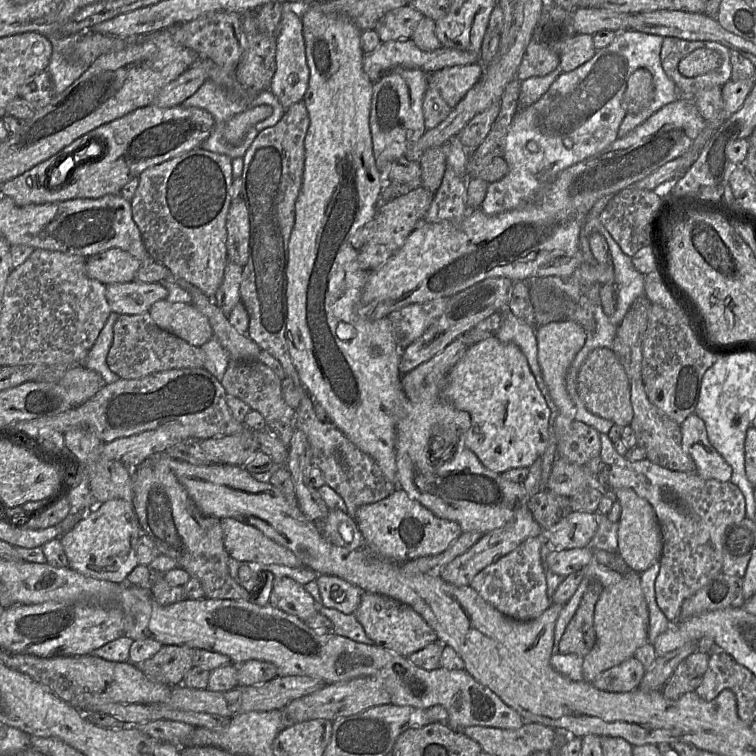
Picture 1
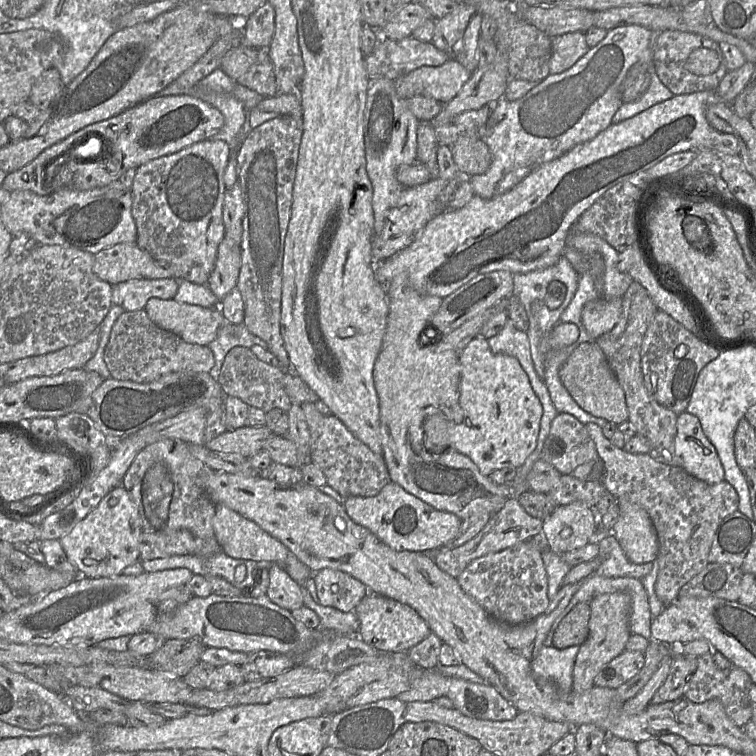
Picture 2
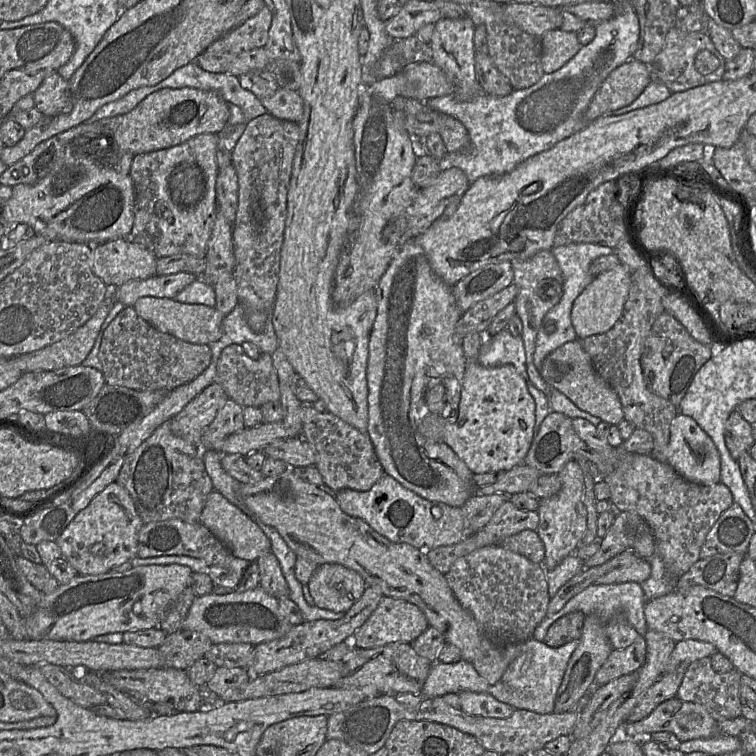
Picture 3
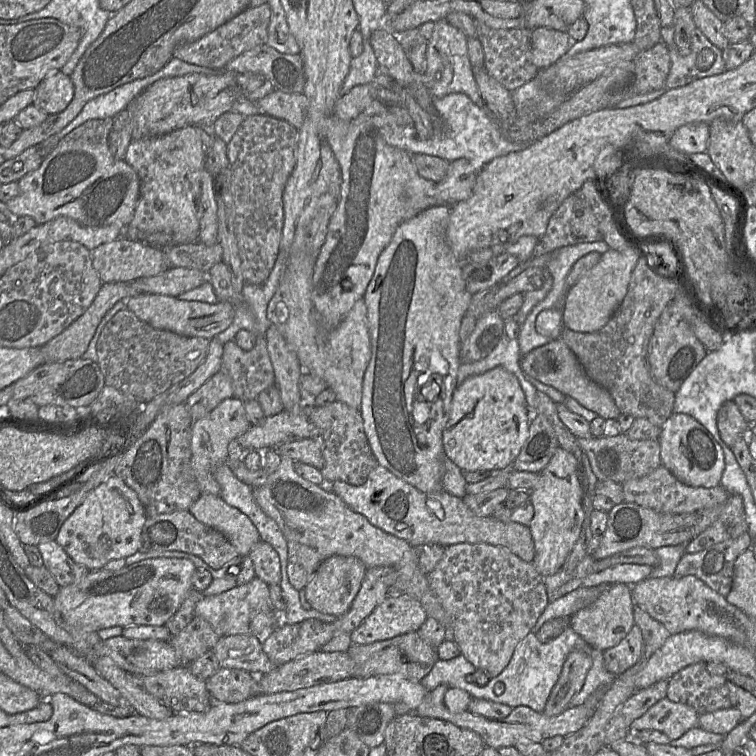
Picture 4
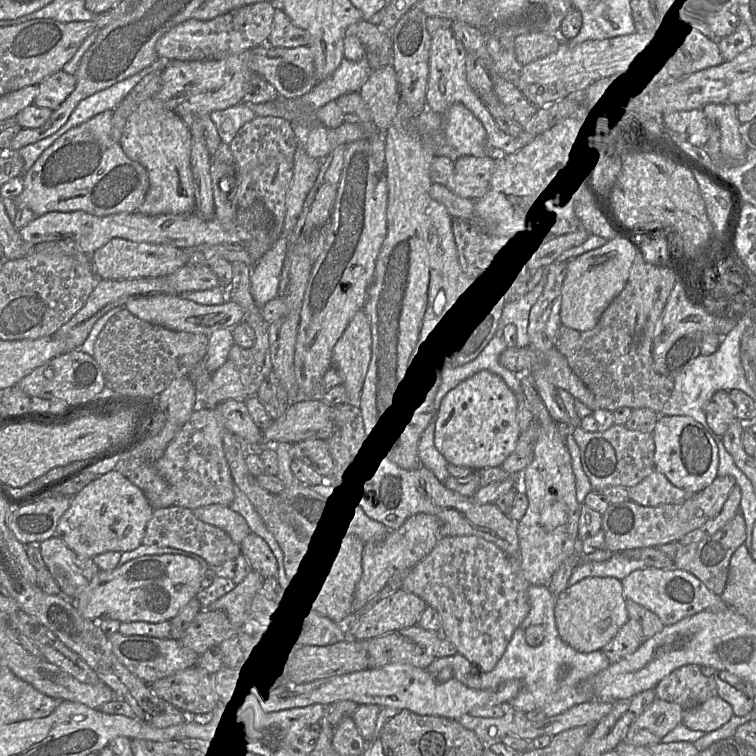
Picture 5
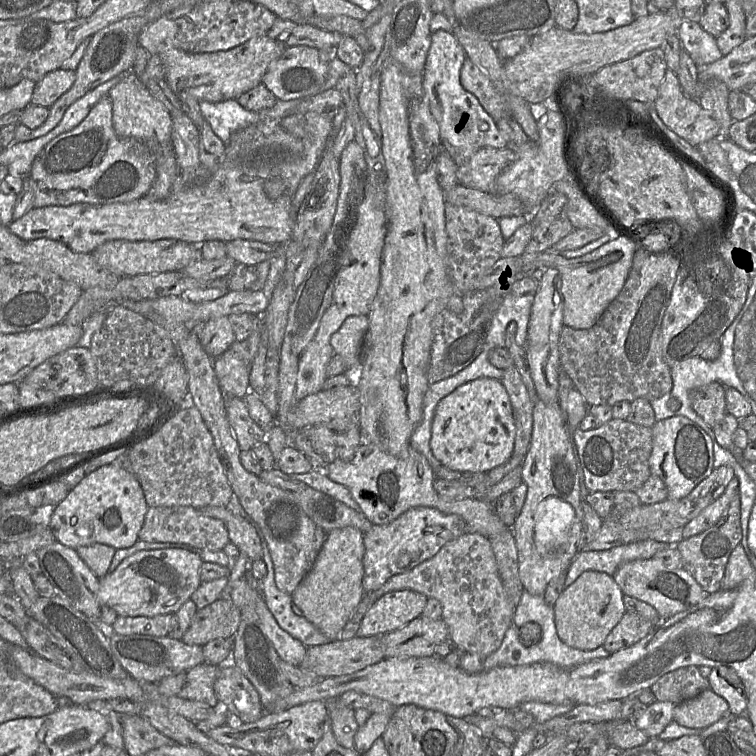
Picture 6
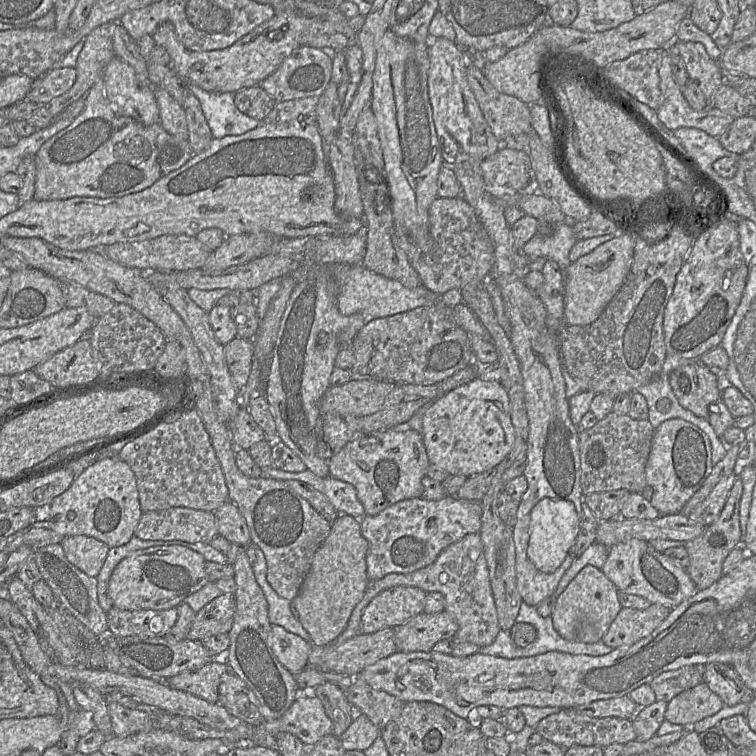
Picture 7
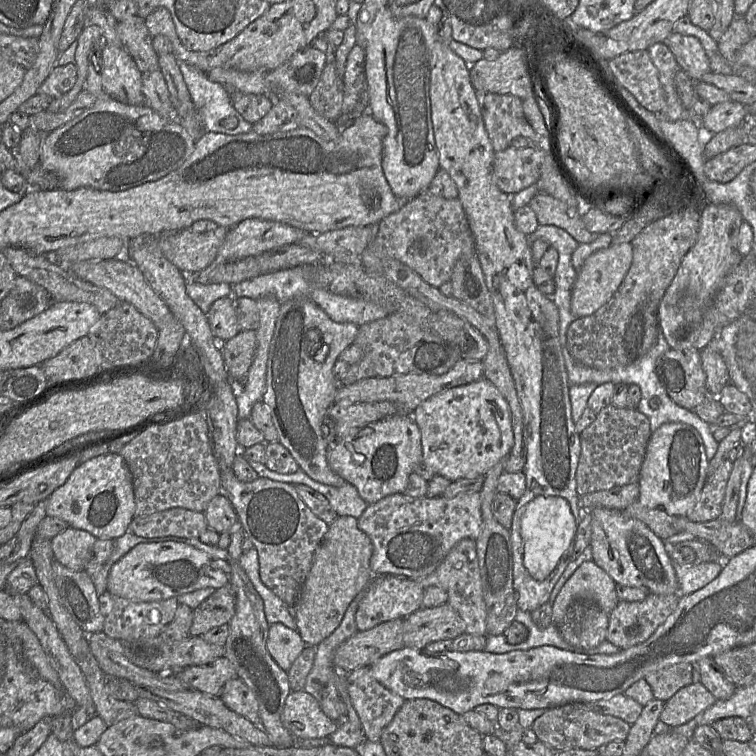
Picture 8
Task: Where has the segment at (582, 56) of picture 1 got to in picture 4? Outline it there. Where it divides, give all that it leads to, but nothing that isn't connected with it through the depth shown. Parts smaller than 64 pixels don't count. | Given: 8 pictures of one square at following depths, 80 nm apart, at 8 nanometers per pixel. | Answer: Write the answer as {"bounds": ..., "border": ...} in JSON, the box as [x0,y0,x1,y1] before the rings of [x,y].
{"bounds":[531,27,575,70],"border":[[[547,27],[532,29],[531,35],[532,62],[539,70],[557,62],[575,42],[567,32]]]}

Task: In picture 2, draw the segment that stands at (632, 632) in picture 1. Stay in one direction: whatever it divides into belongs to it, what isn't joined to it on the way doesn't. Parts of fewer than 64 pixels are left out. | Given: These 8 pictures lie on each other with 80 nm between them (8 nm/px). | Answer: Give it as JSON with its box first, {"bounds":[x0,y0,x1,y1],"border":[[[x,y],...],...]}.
{"bounds":[572,592,631,694],"border":[[[624,592],[600,594],[590,603],[589,634],[586,641],[579,646],[573,667],[572,693],[580,694],[595,687],[594,679],[599,671],[615,657],[626,650],[630,637],[629,618],[631,597]]]}

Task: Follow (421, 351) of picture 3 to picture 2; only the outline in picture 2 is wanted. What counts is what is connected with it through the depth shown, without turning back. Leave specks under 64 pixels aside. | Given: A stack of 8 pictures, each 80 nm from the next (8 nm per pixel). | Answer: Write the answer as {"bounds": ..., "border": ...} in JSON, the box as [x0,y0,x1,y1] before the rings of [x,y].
{"bounds":[373,275,515,520],"border":[[[396,275],[385,285],[385,291],[389,312],[382,347],[374,364],[373,379],[379,399],[382,457],[390,479],[436,510],[453,513],[461,520],[481,513],[493,515],[500,511],[510,498],[515,497],[513,489],[491,481],[479,471],[469,457],[453,448],[439,449],[438,445],[431,444],[428,449],[424,442],[426,420],[436,421],[438,418],[445,418],[453,424],[460,424],[464,420],[464,412],[459,404],[461,375],[459,353],[452,349],[444,338],[428,343],[421,342],[425,327],[430,324],[443,299],[418,293],[408,283],[405,275]]]}

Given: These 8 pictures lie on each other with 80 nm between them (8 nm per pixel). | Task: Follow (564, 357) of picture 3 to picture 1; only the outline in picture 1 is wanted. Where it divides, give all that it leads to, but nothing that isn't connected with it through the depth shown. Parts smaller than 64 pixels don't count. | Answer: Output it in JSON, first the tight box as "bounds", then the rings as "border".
{"bounds":[577,348,633,426],"border":[[[596,348],[588,354],[577,375],[577,392],[592,414],[611,420],[615,425],[630,426],[633,418],[630,383],[623,365],[611,349]]]}

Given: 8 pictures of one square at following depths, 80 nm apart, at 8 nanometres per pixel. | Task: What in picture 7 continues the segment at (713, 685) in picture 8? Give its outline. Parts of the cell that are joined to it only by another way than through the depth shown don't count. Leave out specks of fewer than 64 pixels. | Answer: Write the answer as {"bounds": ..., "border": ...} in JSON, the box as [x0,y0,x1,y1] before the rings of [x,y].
{"bounds":[703,662,752,706],"border":[[[711,662],[705,664],[703,682],[717,694],[727,706],[734,706],[747,700],[752,693],[729,664]]]}

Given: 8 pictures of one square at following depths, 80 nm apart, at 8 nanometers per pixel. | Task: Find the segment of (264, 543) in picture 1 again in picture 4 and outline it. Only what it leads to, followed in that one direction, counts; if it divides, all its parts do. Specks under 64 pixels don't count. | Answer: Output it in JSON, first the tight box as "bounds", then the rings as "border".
{"bounds":[189,495,261,556],"border":[[[201,495],[189,512],[201,523],[221,532],[240,556],[248,556],[253,546],[261,540],[249,517],[228,505],[220,495]]]}

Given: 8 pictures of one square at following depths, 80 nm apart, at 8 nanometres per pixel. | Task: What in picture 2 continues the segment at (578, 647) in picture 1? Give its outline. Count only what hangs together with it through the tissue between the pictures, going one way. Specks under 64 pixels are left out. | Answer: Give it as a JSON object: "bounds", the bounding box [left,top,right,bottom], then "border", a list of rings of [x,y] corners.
{"bounds":[552,601,590,649],"border":[[[590,601],[578,603],[559,623],[553,638],[552,646],[565,649],[582,645],[589,634]]]}

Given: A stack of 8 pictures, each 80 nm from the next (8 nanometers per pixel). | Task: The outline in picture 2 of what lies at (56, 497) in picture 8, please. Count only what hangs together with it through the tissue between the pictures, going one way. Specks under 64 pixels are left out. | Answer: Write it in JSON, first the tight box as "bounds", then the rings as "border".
{"bounds":[60,485,141,578],"border":[[[120,485],[106,494],[83,520],[60,539],[60,543],[79,575],[89,578],[112,577],[121,575],[124,568],[139,561],[141,533],[137,506]]]}

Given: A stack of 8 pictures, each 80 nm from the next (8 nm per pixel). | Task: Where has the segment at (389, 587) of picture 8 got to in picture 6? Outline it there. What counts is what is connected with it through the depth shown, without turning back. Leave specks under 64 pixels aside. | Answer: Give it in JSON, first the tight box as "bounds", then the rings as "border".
{"bounds":[356,590,427,636],"border":[[[413,590],[385,593],[367,610],[356,635],[380,636],[404,627],[422,615],[427,599]]]}

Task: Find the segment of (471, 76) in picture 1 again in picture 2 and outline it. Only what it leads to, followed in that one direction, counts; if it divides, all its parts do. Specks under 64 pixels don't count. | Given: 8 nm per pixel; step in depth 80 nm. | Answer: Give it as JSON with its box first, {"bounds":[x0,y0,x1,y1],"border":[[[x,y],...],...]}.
{"bounds":[394,60,472,104],"border":[[[455,60],[440,66],[422,66],[394,80],[400,98],[426,96],[443,104],[450,102],[472,73]]]}

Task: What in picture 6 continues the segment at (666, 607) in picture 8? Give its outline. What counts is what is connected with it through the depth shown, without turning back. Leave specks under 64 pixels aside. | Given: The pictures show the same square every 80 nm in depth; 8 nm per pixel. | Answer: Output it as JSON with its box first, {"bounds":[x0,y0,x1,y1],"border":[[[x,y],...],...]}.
{"bounds":[603,611,656,654],"border":[[[626,611],[607,636],[603,646],[610,654],[615,653],[636,644],[654,631],[656,627],[637,614]]]}

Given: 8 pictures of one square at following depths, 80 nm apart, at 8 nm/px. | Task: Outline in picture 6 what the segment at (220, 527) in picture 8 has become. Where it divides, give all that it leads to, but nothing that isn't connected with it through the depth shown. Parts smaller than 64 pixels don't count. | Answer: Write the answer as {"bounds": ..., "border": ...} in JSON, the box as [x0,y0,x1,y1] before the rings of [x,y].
{"bounds":[225,515,263,561],"border":[[[235,515],[225,523],[229,540],[240,554],[245,554],[251,561],[262,559],[263,550],[256,528]]]}

